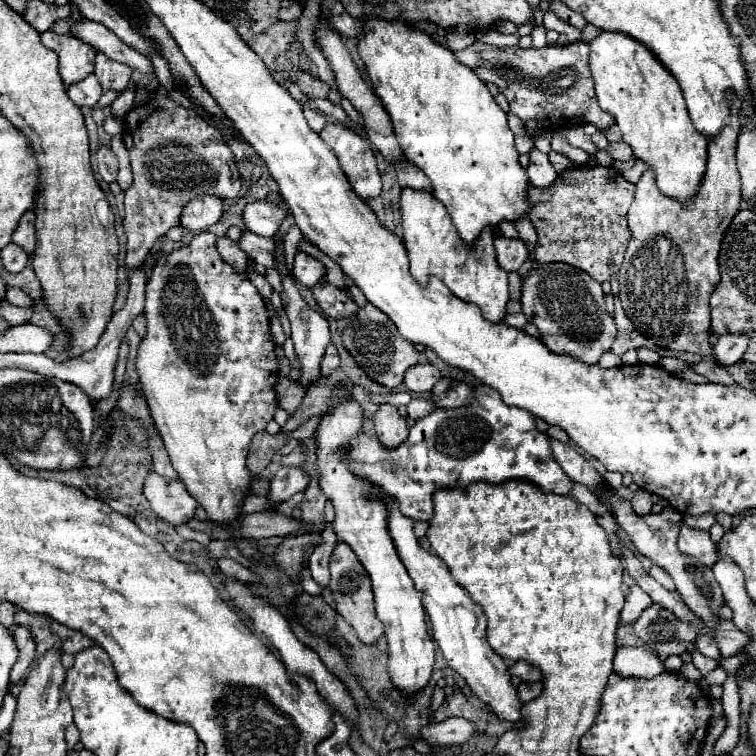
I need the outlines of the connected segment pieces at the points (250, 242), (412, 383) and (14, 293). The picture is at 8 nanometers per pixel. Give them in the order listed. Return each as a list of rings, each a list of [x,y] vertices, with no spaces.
[[[246,231],[242,233],[238,245],[248,255],[248,259],[264,267],[274,267],[274,237],[258,237]]]
[[[418,363],[418,365],[414,365],[414,367],[410,367],[410,369],[406,371],[404,385],[406,385],[410,391],[430,391],[440,377],[442,377],[442,375],[440,375],[440,371],[438,371],[436,367],[428,365],[428,363],[426,363],[426,365]]]
[[[7,288],[5,299],[11,304],[19,307],[35,307],[34,300],[20,288]]]

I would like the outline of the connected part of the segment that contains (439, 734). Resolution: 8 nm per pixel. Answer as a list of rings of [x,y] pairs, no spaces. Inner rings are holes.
[[[450,717],[442,723],[430,723],[422,729],[422,739],[430,745],[464,745],[478,735],[476,725],[462,717]]]

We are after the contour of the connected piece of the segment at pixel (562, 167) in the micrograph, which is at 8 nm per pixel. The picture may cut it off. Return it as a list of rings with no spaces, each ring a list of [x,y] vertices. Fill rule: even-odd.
[[[550,151],[550,163],[554,165],[556,173],[562,173],[562,171],[566,171],[568,167],[572,167],[572,161],[570,161],[566,155],[554,153],[554,151]]]

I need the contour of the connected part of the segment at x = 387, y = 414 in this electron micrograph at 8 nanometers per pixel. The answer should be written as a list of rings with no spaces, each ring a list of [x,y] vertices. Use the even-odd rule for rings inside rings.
[[[382,403],[374,415],[376,437],[384,447],[396,447],[408,437],[406,419],[390,403]]]

